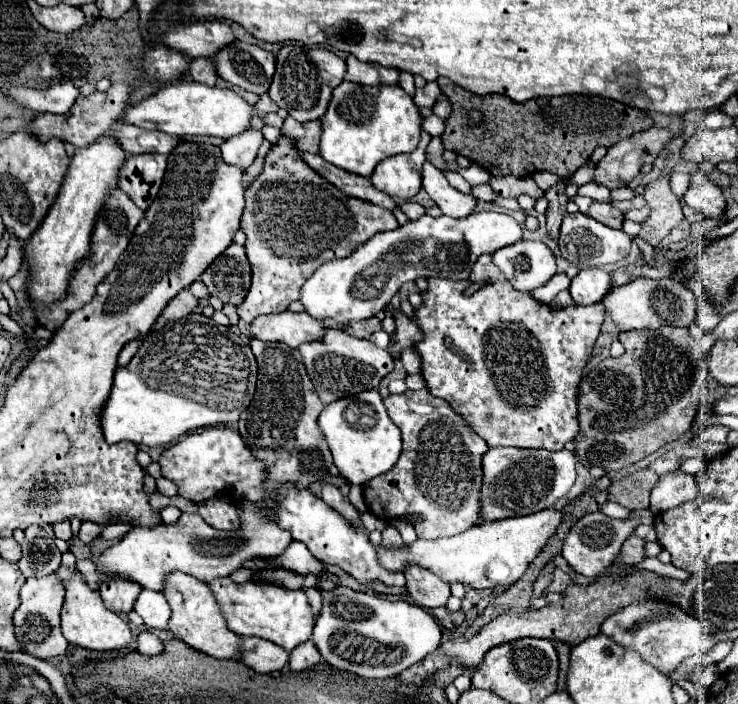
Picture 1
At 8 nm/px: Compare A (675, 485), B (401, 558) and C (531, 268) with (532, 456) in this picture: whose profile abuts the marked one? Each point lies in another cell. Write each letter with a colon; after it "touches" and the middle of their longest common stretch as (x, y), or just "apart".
A: apart
B: touches (520, 515)
C: apart

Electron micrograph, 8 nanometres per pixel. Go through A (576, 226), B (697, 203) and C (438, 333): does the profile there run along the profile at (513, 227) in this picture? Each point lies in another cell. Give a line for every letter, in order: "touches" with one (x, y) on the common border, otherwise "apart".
A: apart
B: apart
C: touches (469, 272)

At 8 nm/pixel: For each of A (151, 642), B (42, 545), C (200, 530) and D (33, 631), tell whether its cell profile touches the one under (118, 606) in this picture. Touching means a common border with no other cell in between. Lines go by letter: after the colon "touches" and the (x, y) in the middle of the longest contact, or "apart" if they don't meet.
A: apart
B: apart
C: touches (123, 577)
D: apart

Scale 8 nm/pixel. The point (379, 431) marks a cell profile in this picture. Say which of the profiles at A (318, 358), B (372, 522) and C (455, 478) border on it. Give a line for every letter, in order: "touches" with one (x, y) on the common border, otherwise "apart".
A: touches (351, 395)
B: apart
C: touches (401, 441)

